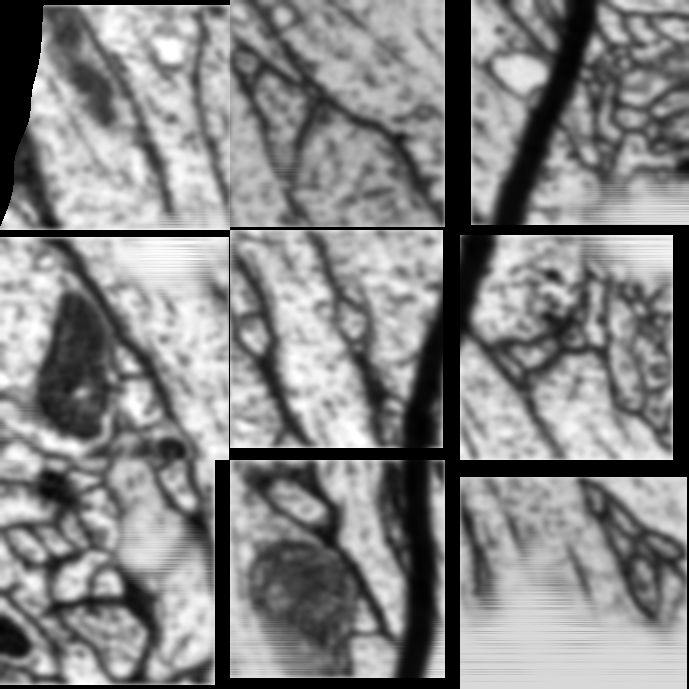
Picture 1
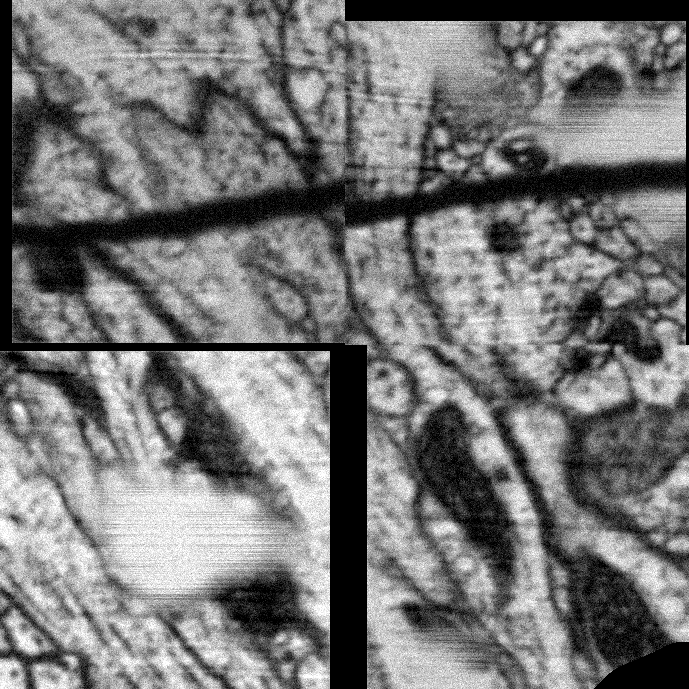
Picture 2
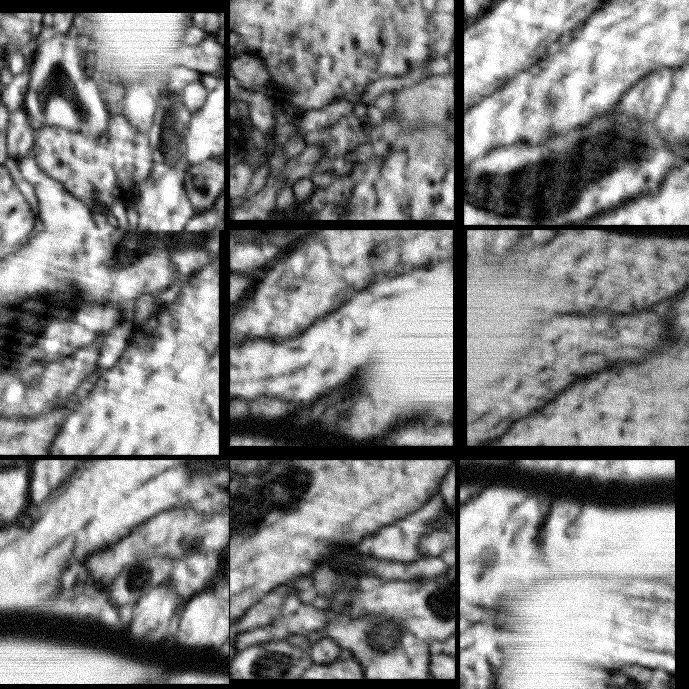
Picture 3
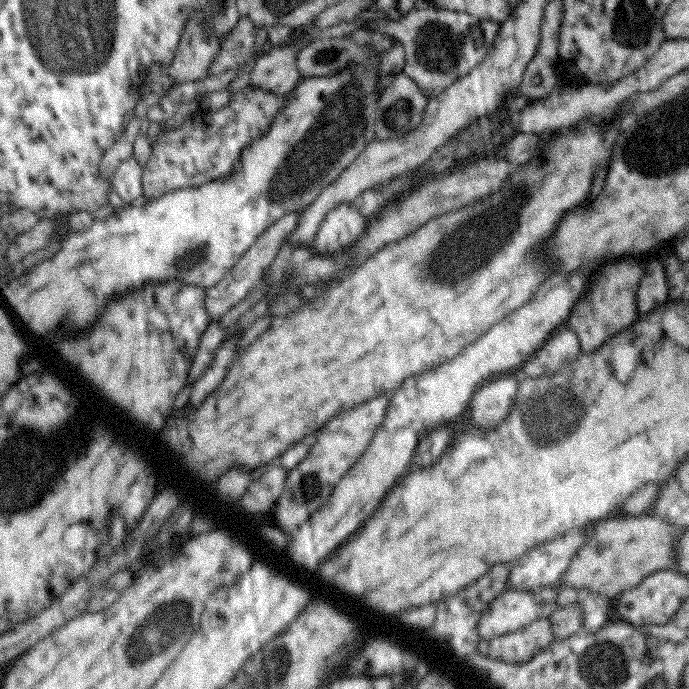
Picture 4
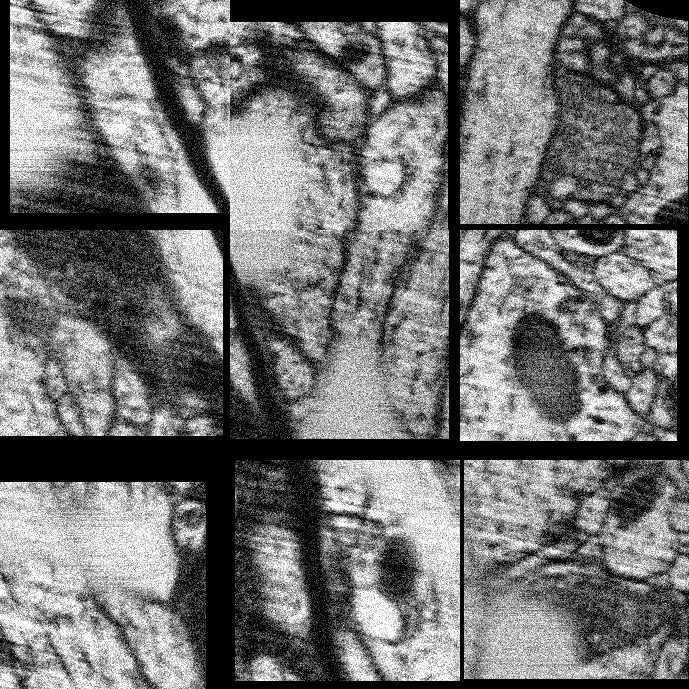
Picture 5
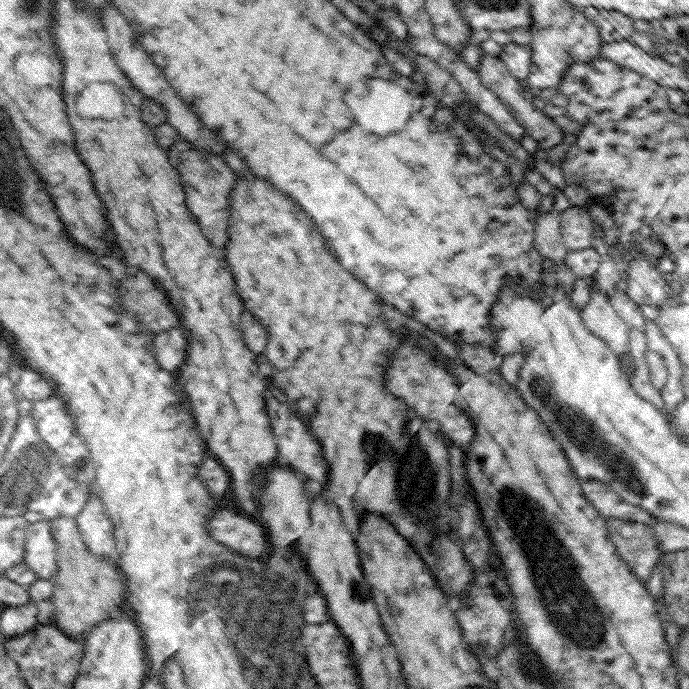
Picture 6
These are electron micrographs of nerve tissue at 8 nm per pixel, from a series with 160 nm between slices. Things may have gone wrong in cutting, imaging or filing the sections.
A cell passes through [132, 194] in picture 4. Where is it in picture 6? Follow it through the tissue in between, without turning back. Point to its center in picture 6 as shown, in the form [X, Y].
[576, 224]

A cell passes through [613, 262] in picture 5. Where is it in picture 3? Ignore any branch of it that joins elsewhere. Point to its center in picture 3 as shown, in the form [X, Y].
[442, 100]

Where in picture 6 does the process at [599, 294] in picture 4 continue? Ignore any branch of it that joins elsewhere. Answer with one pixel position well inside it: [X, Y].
[330, 658]

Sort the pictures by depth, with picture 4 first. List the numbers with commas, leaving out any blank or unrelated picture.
4, 6, 1, 3, 2, 5

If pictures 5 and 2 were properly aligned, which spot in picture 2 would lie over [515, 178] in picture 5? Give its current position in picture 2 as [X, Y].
[414, 124]

